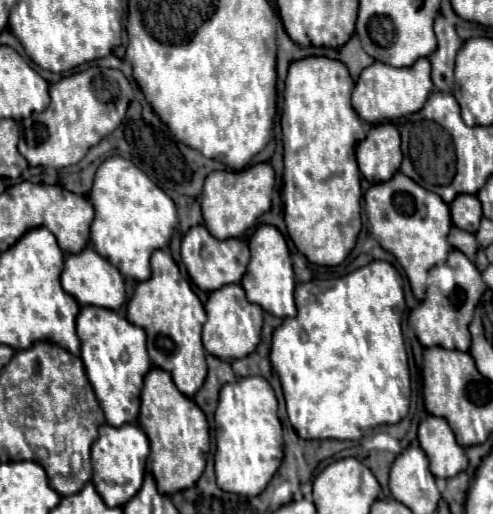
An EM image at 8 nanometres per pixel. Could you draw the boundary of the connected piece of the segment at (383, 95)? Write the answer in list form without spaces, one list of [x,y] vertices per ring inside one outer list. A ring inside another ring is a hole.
[[[420,58],[408,68],[394,68],[382,62],[374,62],[360,74],[356,82],[351,96],[352,106],[362,120],[368,120],[374,124],[414,114],[414,110],[420,110],[428,94],[434,90],[430,72],[432,72],[432,66],[428,58]]]

